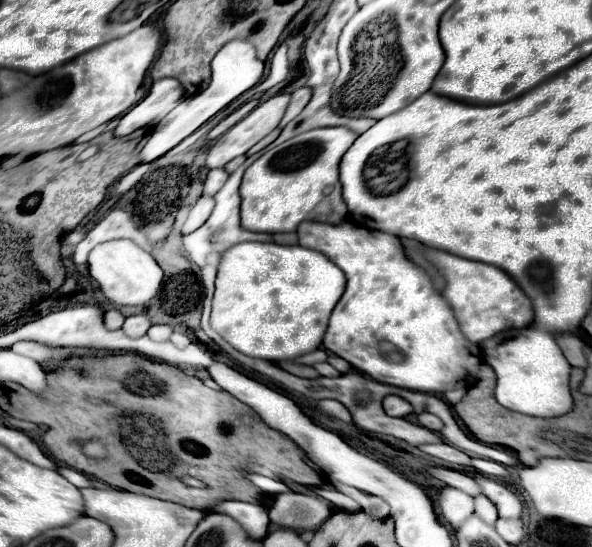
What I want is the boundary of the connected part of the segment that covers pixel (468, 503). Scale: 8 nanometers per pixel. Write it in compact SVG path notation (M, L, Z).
M444 487L438 497L438 505L442 509L444 519L454 527L460 529L462 523L474 513L474 497L468 493L454 489L454 487Z

